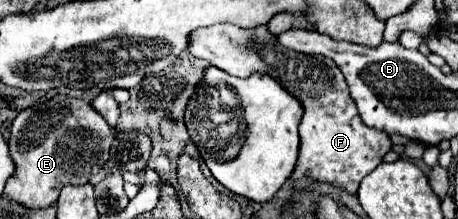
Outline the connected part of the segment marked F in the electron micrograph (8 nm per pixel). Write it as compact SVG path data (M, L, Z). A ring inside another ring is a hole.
M225 23L195 29L189 35L187 49L191 55L205 59L235 77L249 77L255 71L267 73L301 101L304 114L299 125L299 159L293 171L297 189L311 185L311 181L329 181L345 187L349 193L357 193L361 179L369 175L391 149L391 141L385 133L363 125L355 101L351 101L351 95L347 93L345 77L341 71L337 73L337 65L327 61L327 57L311 57L285 49L275 35L269 33L267 25L243 29Z

